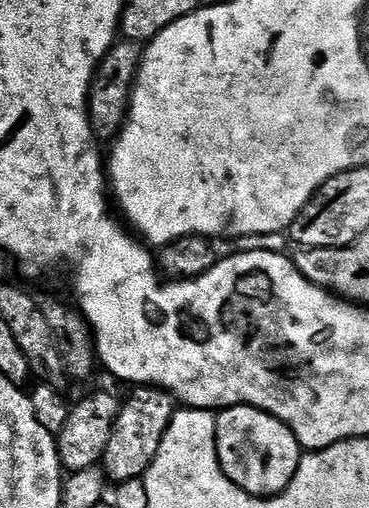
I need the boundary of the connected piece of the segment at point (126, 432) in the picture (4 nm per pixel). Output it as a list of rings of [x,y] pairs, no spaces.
[[[140,386],[133,392],[136,393],[129,400],[123,401],[110,434],[110,446],[106,446],[102,461],[105,477],[116,484],[141,479],[148,473],[158,454],[158,446],[162,446],[162,438],[170,426],[172,415],[178,411],[177,401],[163,388]]]

